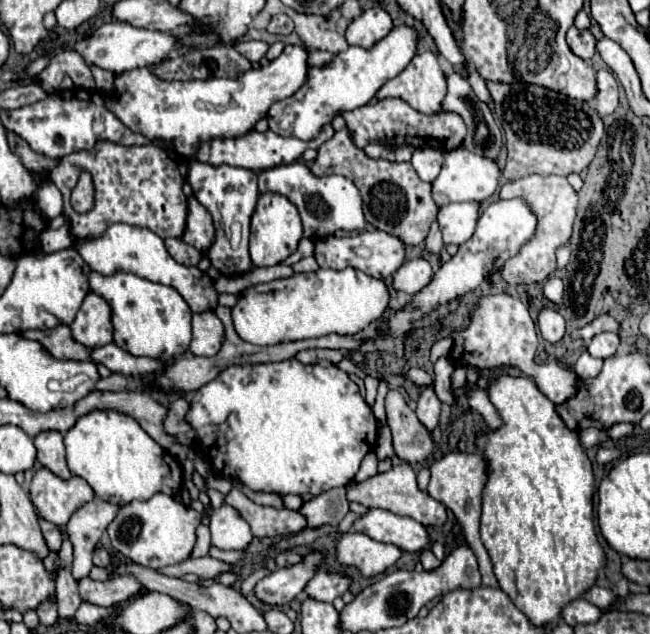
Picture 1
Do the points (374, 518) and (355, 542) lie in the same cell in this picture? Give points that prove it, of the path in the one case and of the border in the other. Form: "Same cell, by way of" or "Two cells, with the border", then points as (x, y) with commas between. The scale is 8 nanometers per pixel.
Two cells, with the border (352, 532), (364, 533), (365, 535), (367, 535), (367, 537), (370, 537), (375, 541), (397, 545), (397, 547), (399, 547), (399, 549), (402, 550)

